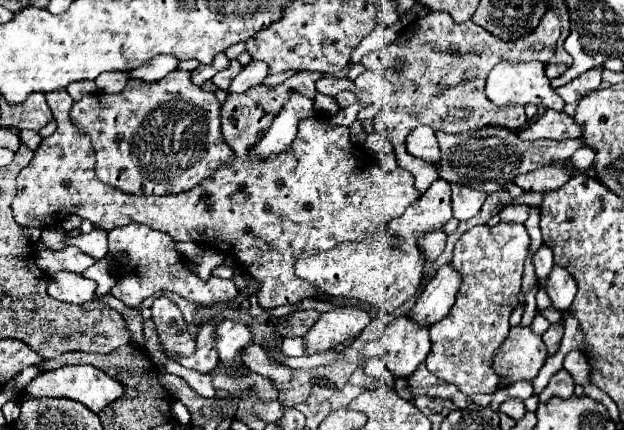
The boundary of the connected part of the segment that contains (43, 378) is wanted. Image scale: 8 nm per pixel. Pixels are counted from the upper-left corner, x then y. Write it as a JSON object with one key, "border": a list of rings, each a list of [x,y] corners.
{"border":[[[62,366],[54,372],[42,372],[38,374],[20,394],[20,402],[26,402],[26,400],[34,400],[34,398],[70,398],[70,400],[76,400],[80,404],[84,404],[86,408],[94,410],[96,414],[108,406],[110,402],[118,400],[120,396],[124,394],[124,386],[116,380],[112,380],[106,372],[94,368],[94,366]]]}

